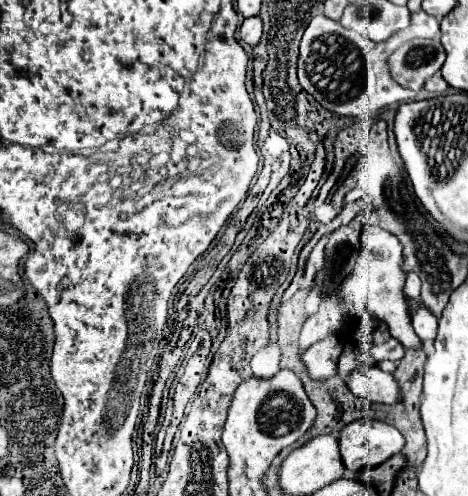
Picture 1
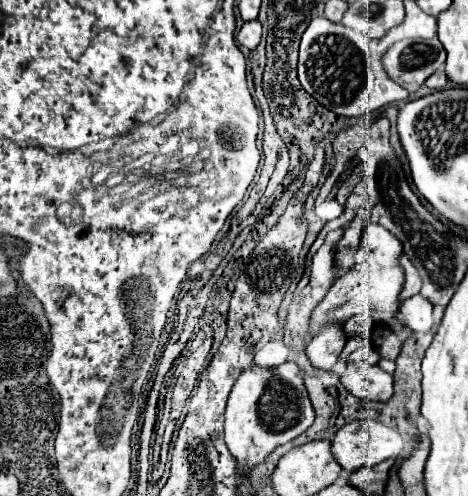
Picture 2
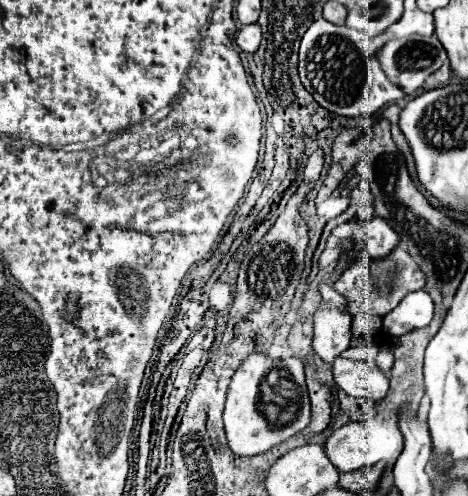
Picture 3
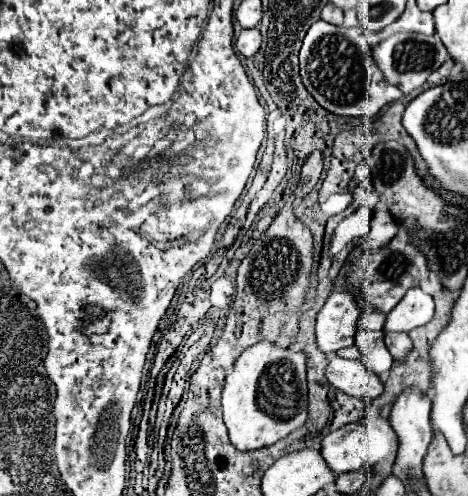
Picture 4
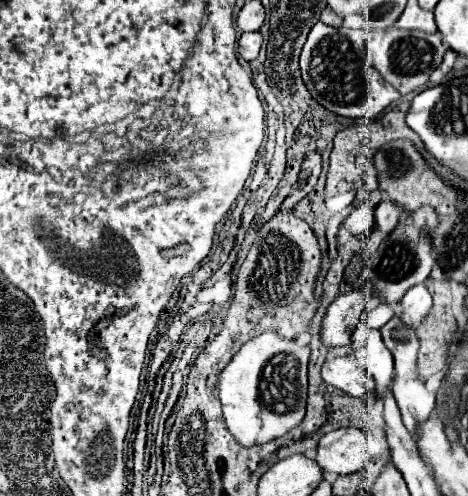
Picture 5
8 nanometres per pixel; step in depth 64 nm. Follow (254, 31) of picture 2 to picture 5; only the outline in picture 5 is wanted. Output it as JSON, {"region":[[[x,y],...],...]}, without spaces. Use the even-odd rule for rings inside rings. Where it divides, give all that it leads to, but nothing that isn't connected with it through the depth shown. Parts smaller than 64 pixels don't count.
{"region":[[[242,32],[240,40],[238,40],[238,52],[246,62],[250,62],[258,56],[260,46],[262,46],[260,32]]]}

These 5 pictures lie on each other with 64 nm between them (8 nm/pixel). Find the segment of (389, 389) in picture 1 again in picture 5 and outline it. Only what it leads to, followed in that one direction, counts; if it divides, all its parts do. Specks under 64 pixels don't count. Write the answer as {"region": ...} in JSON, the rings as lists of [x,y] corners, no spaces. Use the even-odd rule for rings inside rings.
{"region":[[[350,356],[326,360],[322,366],[322,378],[330,386],[356,398],[362,398],[370,390],[376,390],[374,380]]]}

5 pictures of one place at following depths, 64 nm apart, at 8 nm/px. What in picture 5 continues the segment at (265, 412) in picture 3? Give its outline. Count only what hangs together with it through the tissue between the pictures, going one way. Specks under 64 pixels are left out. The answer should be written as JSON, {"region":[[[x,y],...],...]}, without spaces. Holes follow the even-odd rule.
{"region":[[[268,330],[256,340],[246,342],[220,372],[220,400],[224,408],[224,420],[234,440],[252,448],[272,442],[292,428],[296,428],[306,414],[306,366],[308,346],[298,346],[294,340],[284,340],[276,332]]]}

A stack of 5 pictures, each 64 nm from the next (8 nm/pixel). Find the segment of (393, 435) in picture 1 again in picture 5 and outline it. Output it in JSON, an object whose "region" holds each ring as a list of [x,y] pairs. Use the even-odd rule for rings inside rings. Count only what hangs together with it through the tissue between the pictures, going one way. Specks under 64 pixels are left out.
{"region":[[[338,428],[324,434],[318,442],[318,464],[328,474],[352,474],[362,466],[382,456],[388,448],[384,432],[368,434],[360,428]]]}

